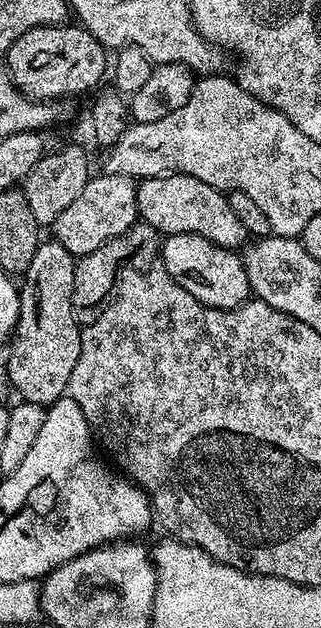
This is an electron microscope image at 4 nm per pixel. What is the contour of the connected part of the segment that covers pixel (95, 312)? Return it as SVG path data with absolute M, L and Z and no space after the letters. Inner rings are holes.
M144 223L132 225L123 235L119 235L115 239L107 239L107 243L103 243L103 247L91 251L86 257L77 261L75 283L73 284L73 314L77 318L78 325L82 327L90 325L95 323L95 319L99 319L99 315L103 315L105 306L109 304L119 284L119 278L122 276L121 268L140 249L142 259L150 260L149 262L152 262L159 253L158 232Z

